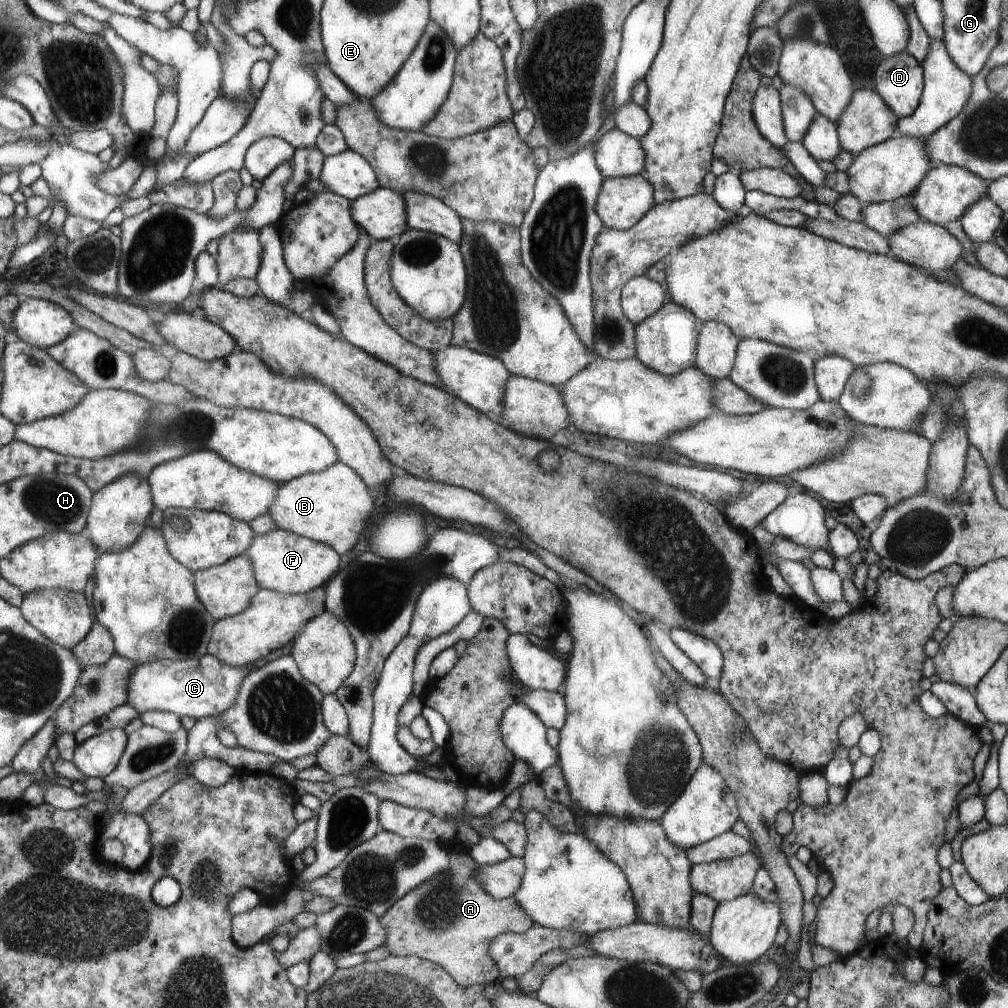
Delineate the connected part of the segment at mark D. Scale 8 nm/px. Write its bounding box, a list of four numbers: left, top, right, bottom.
[876,52,923,119]

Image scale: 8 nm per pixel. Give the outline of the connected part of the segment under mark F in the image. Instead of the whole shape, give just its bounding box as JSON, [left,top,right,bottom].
[245,529,340,595]

